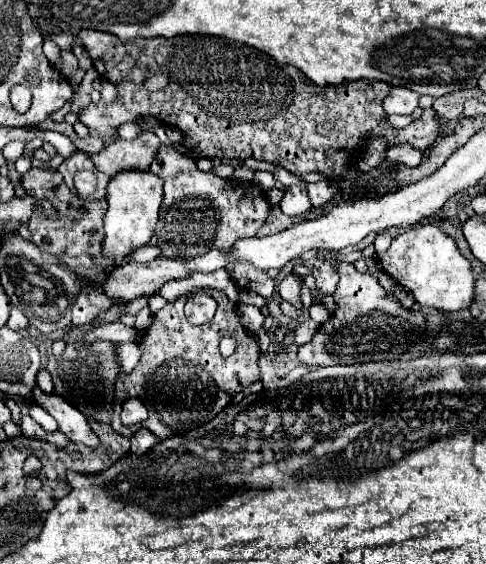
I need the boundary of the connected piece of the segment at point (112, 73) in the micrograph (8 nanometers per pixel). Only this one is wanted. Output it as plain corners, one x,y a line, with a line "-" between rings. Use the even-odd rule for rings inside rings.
83,29
79,39
87,53
93,59
95,71
109,79
117,91
119,99
115,103
91,103
85,111
81,111
79,119
89,127
93,137
101,137
109,141
117,135
119,125
127,121
139,121
143,117
155,117
163,125
177,127
185,133
185,147
189,147
197,157
239,157
239,159
259,159
281,165
295,175
307,173
323,173
329,179
339,179
347,173
349,165
353,163
353,151
365,147
367,135
383,135
389,145
411,143
413,147
427,151
433,147
435,139
439,137
439,125
435,119
435,111
425,109
421,115
421,123
411,123
405,129
393,129
383,125
383,99
389,93
387,83
359,79
359,81
345,81
341,85
319,87
311,83
297,67
293,65
279,65
275,59
257,51
243,43
233,43
219,37
203,37
203,35
181,35
173,39
133,39
127,43
119,43
113,35
-
155,73
163,73
169,77
169,83
163,91
149,91
145,87
145,79

